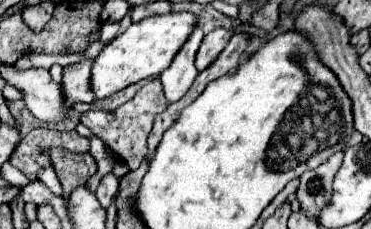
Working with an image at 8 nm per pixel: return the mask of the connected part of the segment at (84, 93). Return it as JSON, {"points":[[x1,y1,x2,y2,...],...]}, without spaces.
{"points":[[84,59,80,63,64,67,64,95,68,105,74,103,92,103,96,97,92,95,92,63,94,59]]}

